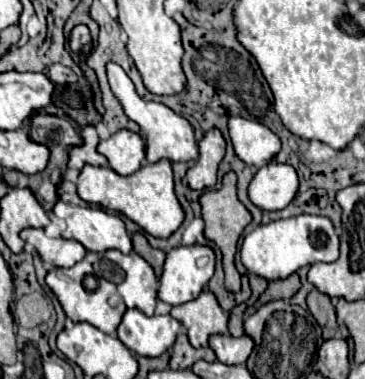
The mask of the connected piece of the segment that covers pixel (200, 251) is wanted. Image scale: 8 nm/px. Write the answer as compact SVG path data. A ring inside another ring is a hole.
M177 246L165 258L159 300L171 306L195 300L215 270L215 254L209 246Z

